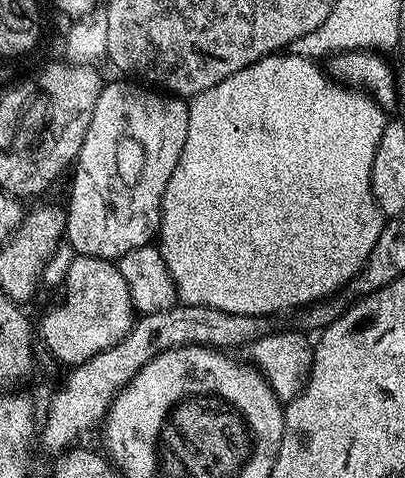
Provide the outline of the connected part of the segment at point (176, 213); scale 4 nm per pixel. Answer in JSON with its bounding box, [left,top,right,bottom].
[156,51,388,318]

